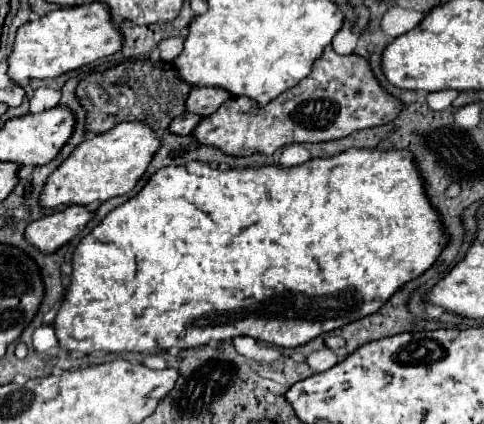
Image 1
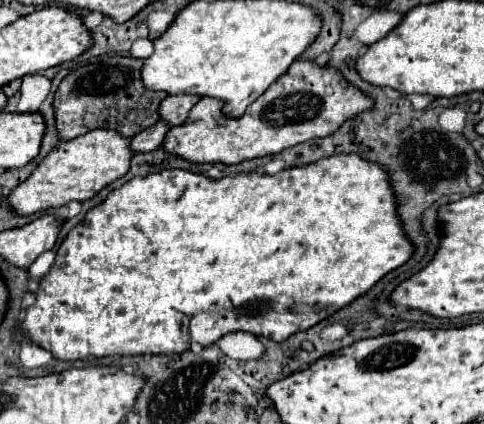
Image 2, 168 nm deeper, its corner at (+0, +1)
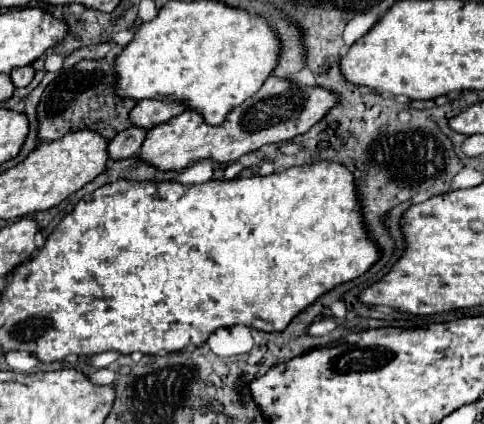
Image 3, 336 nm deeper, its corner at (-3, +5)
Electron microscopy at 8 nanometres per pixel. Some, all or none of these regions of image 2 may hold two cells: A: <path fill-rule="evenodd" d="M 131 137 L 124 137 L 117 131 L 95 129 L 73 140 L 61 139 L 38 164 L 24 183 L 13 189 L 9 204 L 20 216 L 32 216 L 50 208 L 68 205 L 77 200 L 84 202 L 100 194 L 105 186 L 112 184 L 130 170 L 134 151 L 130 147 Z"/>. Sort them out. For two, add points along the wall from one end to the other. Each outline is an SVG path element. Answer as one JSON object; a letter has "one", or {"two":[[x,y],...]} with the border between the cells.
{"A":"one"}

